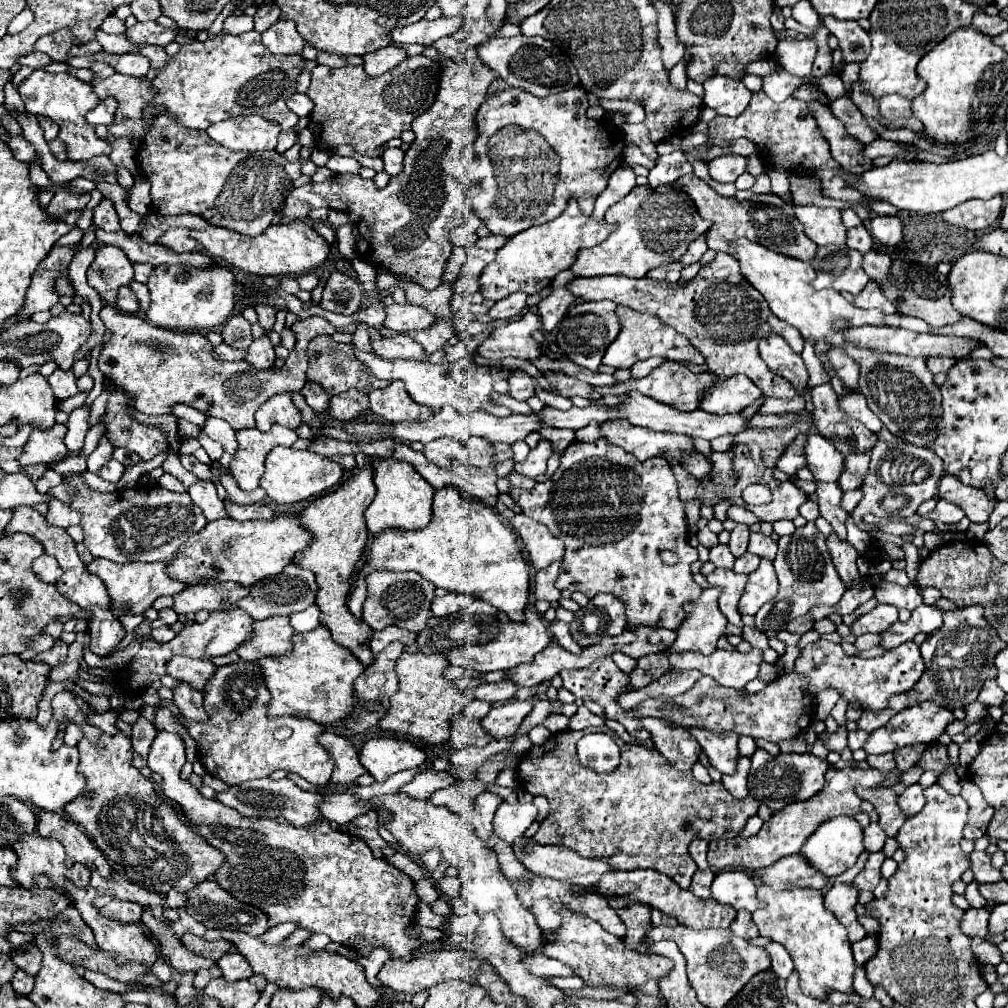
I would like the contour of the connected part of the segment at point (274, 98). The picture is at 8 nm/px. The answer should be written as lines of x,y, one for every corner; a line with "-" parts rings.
102,29
96,31
96,41
106,53
140,53
150,59
154,69
160,73
154,79
154,105
164,105
178,123
190,129
208,129
214,123
242,115
242,113
262,113
262,117
272,119
282,125
282,129
294,127
298,115
286,107
286,99
296,93
296,83
304,71
306,59
302,55
274,55
260,41
258,31
248,31
242,35
220,33
204,43
194,41
182,45
174,57
164,53
158,45
136,45
126,33
108,35

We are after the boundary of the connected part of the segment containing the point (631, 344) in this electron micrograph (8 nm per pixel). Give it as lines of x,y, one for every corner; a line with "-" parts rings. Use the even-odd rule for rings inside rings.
620,305
616,307
616,315
618,315
622,327
620,327
618,337
610,343
610,347
604,353
604,359
602,359
604,365
626,369
626,367
632,367
636,361
642,361
648,357
672,357
674,361
704,365
702,353
694,345
690,345
690,341
686,337
682,337
676,329
664,325
656,315
638,313
630,307
620,307

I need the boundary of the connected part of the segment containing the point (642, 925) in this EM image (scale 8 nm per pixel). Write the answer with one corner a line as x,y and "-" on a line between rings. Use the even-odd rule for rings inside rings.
622,895
622,897
610,897
608,905
618,913
620,921
626,925
626,947
640,951
640,953
650,953
648,945
644,945
646,941
646,933
652,927
650,923
650,905
640,903
640,901
632,901
630,897

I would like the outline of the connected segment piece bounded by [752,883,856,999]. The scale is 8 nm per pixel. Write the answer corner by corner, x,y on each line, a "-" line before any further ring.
758,883
756,891
762,907
752,913
752,919
762,937
786,947
796,971
800,973
800,989
804,995
826,999
826,989
852,993
852,975
856,963
846,937
846,927
824,909
822,893
806,887
774,891
766,883

